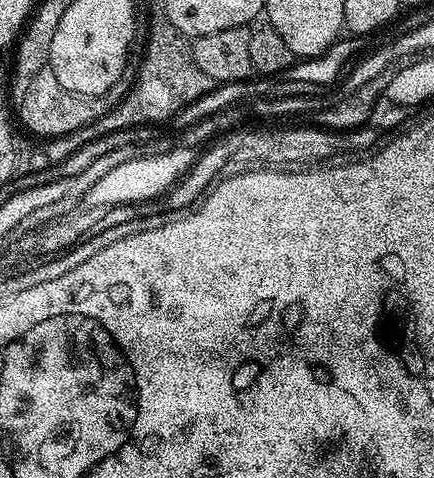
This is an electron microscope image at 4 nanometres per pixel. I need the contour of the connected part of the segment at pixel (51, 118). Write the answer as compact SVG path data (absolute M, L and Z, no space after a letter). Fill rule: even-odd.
M126 64L120 78L116 78L116 82L112 82L112 86L108 86L108 90L104 90L104 94L81 96L72 90L64 90L64 86L60 86L56 74L44 70L40 74L36 74L36 78L32 78L32 82L28 82L28 86L17 97L18 116L28 131L35 132L36 135L42 136L41 138L72 134L72 130L80 130L80 126L88 126L88 122L108 114L108 110L112 110L125 98L128 90L134 84L130 80L130 72L138 72L134 69L134 64Z

